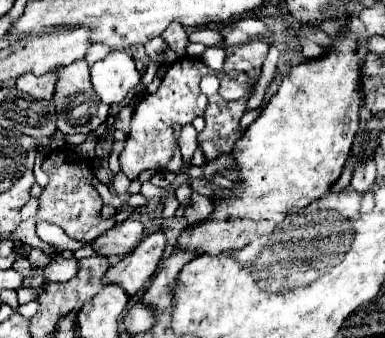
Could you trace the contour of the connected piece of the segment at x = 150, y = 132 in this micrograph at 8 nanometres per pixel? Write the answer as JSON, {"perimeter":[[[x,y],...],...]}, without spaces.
{"perimeter":[[[184,56],[176,64],[170,66],[166,76],[162,78],[158,92],[148,94],[138,102],[138,106],[134,110],[132,124],[130,124],[130,136],[128,136],[126,146],[120,154],[120,170],[130,180],[138,180],[138,174],[148,170],[148,168],[168,164],[168,160],[176,148],[174,132],[172,132],[174,122],[188,124],[190,118],[204,114],[208,98],[200,90],[202,76],[206,76],[206,66],[198,58],[186,58]]]}

